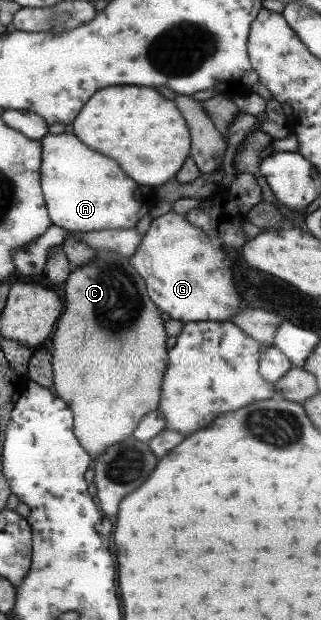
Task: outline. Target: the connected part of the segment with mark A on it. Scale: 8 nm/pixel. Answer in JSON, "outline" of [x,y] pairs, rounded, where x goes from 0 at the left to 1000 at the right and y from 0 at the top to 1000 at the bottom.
{"outline":[[[150,215],[131,229],[131,303],[159,358],[224,376],[417,369],[486,329],[474,300],[399,287],[374,268],[293,245],[231,215]]]}

